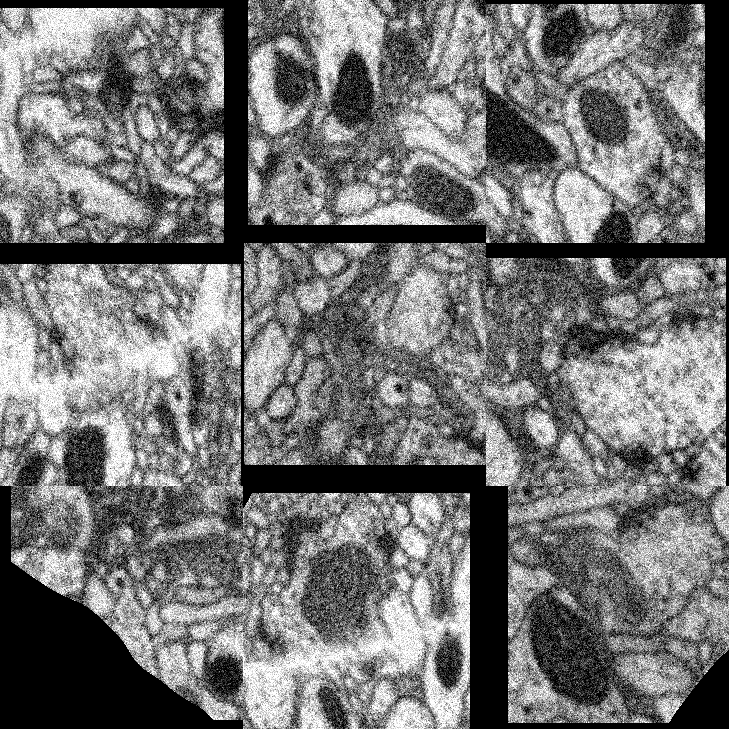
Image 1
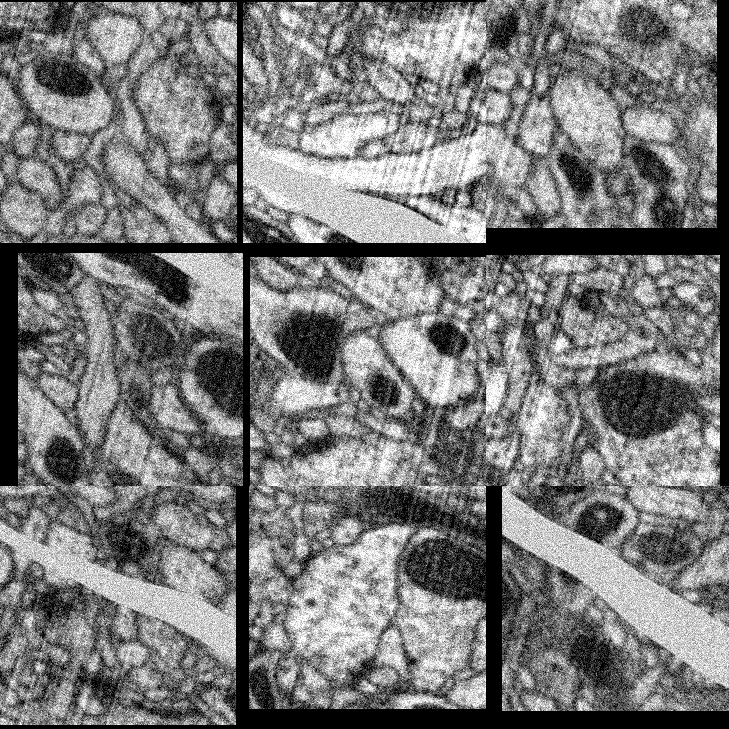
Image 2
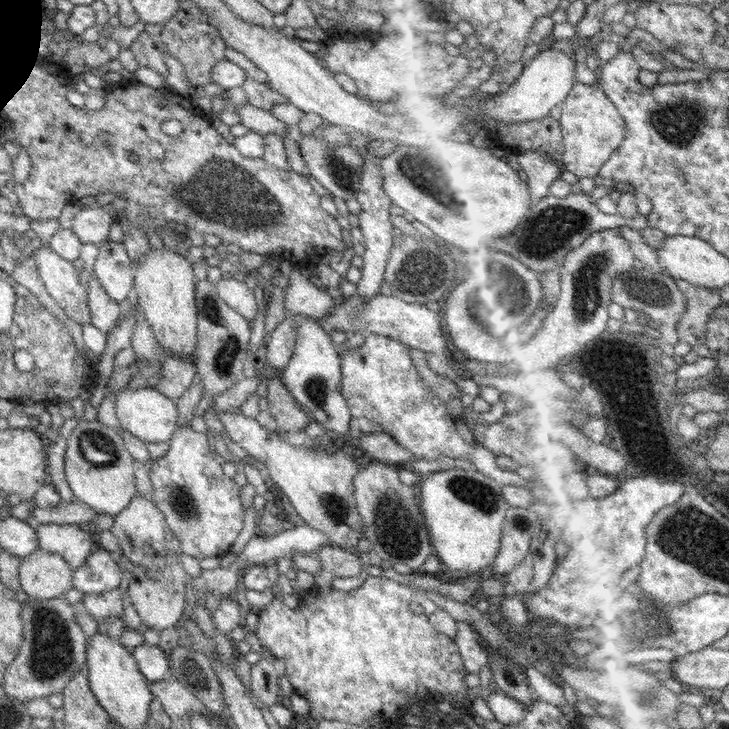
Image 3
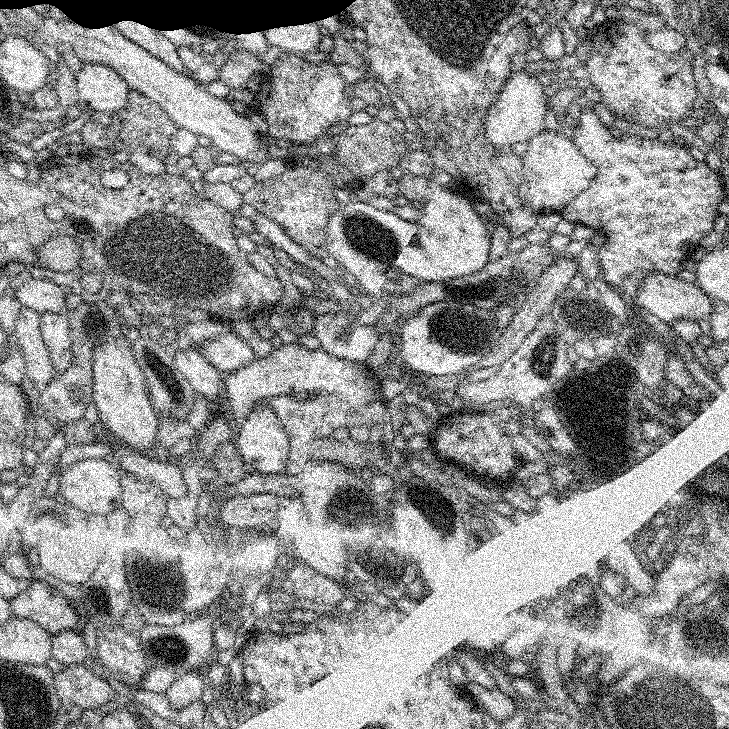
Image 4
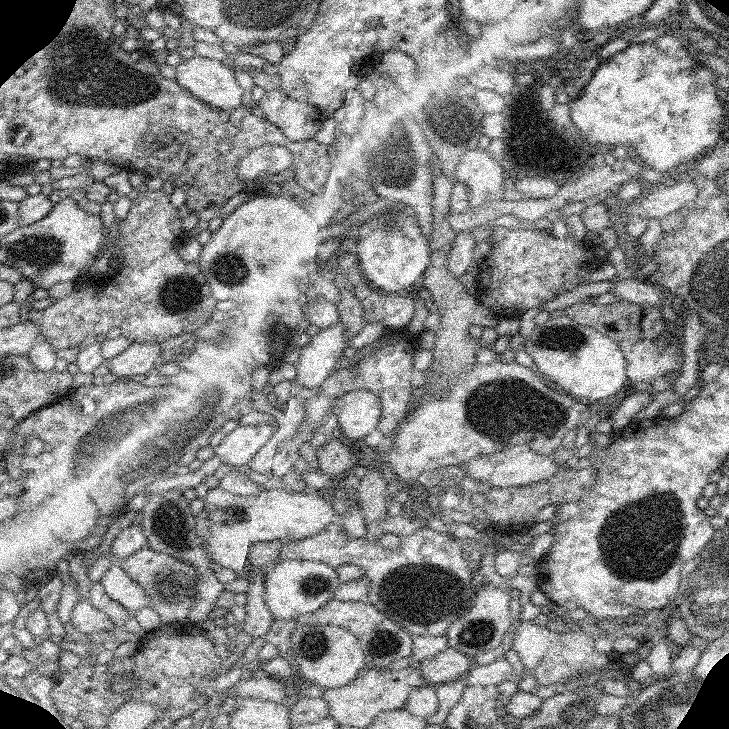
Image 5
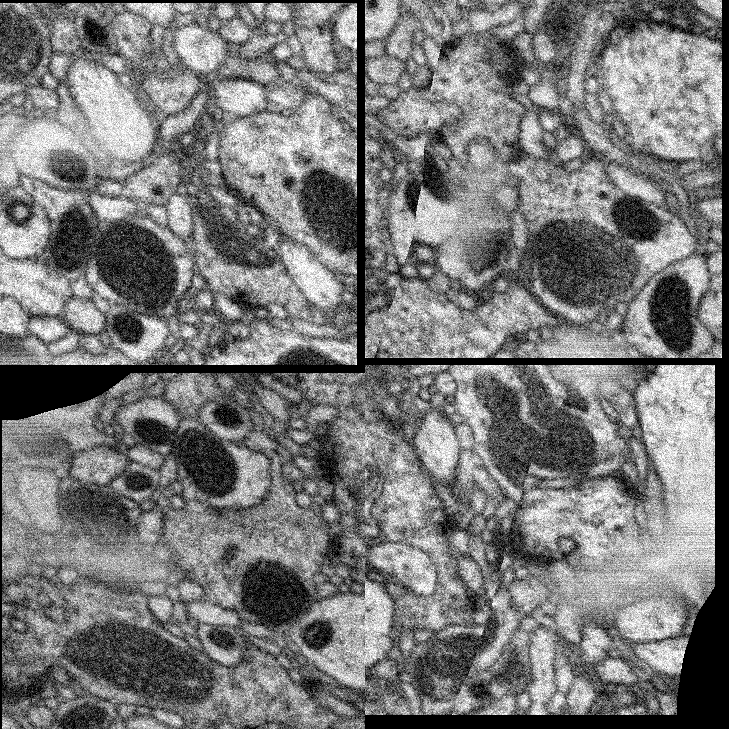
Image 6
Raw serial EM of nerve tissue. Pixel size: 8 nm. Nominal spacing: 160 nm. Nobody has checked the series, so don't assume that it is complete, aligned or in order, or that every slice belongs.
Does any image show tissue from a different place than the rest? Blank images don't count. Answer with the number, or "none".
none

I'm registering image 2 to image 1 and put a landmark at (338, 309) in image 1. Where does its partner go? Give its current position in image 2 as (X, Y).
(114, 169)

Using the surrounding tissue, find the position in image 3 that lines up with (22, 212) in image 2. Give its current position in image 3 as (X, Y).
(36, 576)

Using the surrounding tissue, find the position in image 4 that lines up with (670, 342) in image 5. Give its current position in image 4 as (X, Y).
(559, 676)

